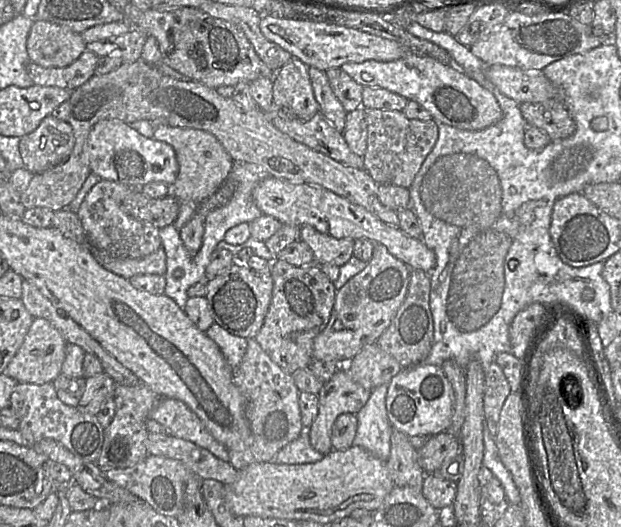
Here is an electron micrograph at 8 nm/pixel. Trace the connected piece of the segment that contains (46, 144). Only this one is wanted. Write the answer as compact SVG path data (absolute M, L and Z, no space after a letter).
M48 115L34 131L20 137L19 152L25 169L37 174L65 162L74 145L71 125Z

